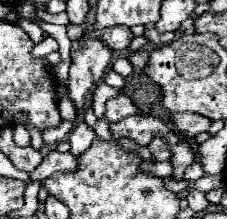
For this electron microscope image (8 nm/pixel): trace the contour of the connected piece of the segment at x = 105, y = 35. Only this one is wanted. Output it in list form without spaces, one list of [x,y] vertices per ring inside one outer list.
[[[113,26],[113,28],[107,28],[107,30],[95,30],[95,32],[89,32],[85,36],[87,38],[101,36],[103,42],[107,42],[107,46],[111,46],[111,50],[125,50],[125,48],[129,48],[129,44],[133,40],[129,26]]]

